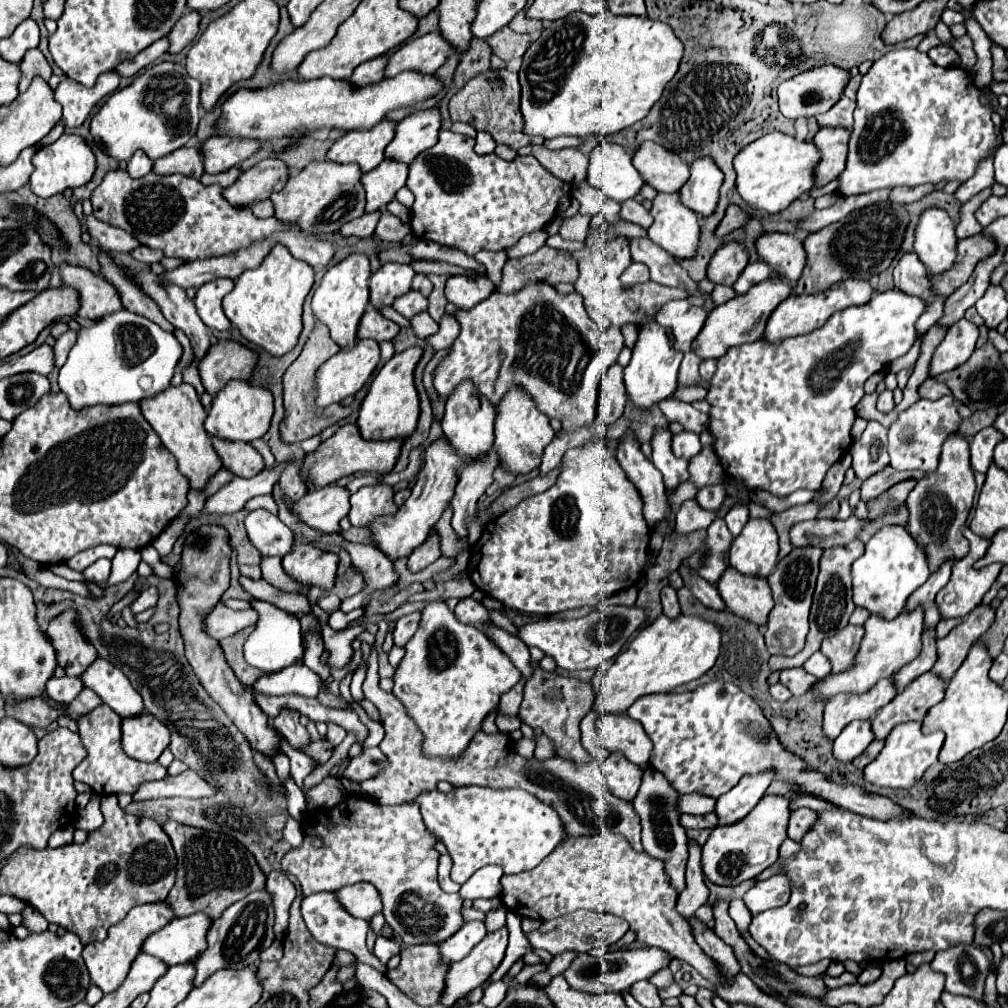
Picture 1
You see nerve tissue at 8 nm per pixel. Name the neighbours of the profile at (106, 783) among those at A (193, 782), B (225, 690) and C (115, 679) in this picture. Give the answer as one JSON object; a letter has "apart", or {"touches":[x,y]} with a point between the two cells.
{"A":{"touches":[148,781]},"B":"apart","C":{"touches":[112,710]}}

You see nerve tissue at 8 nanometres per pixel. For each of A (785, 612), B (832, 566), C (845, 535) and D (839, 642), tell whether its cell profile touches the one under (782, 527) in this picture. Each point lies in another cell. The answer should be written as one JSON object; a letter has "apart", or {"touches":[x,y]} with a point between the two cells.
{"A":{"touches":[785,555]},"B":"apart","C":{"touches":[793,525]},"D":"apart"}

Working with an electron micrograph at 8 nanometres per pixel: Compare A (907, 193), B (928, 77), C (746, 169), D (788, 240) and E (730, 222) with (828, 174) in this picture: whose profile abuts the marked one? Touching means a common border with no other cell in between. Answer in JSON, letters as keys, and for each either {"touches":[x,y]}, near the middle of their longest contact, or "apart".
{"A":"apart","B":{"touches":[847,154]},"C":{"touches":[819,161]},"D":"apart","E":"apart"}

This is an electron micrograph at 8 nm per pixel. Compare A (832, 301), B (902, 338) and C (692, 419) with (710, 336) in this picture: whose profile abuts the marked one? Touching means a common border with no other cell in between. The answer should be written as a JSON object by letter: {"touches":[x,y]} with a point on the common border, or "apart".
{"A":{"touches":[771,314]},"B":{"touches":[739,345]},"C":"apart"}

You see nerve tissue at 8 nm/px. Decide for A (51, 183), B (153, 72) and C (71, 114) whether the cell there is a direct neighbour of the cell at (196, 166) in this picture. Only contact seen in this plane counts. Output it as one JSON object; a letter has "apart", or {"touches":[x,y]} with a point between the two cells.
{"A":"apart","B":{"touches":[165,155]},"C":"apart"}

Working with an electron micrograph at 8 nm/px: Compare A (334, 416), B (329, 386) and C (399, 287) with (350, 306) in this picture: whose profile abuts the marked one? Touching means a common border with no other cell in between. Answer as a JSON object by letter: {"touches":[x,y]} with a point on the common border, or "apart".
{"A":{"touches":[329,332]},"B":{"touches":[350,346]},"C":{"touches":[368,290]}}

